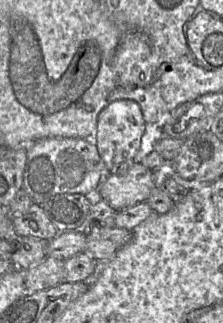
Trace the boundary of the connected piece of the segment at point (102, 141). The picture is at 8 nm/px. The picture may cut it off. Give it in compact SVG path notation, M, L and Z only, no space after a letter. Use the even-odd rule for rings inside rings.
M133 100L114 101L100 112L97 120L96 146L105 164L106 171L116 173L116 169L121 163L133 160L140 150L144 132L145 121L141 108Z

